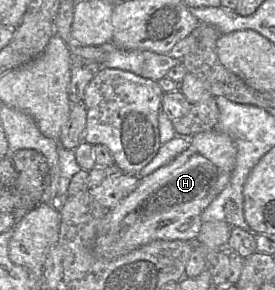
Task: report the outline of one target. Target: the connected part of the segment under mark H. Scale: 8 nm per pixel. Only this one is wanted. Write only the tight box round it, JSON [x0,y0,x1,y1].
[94,130,237,260]

